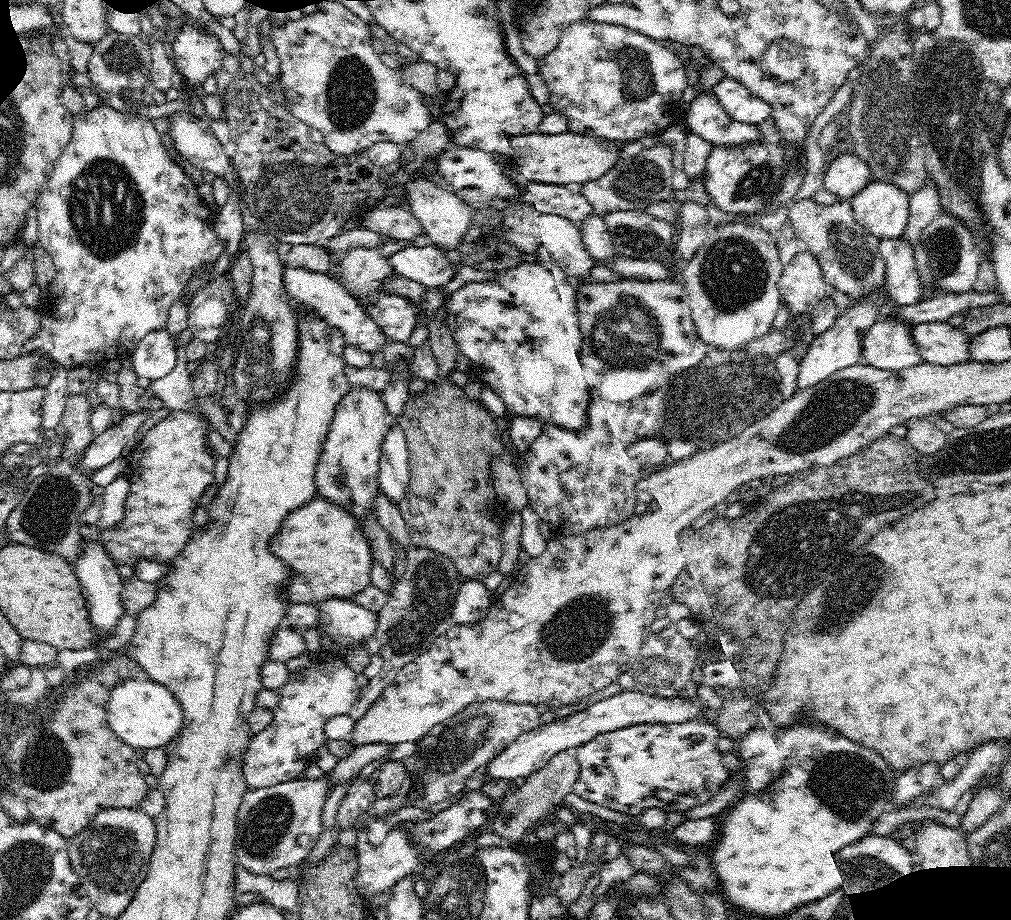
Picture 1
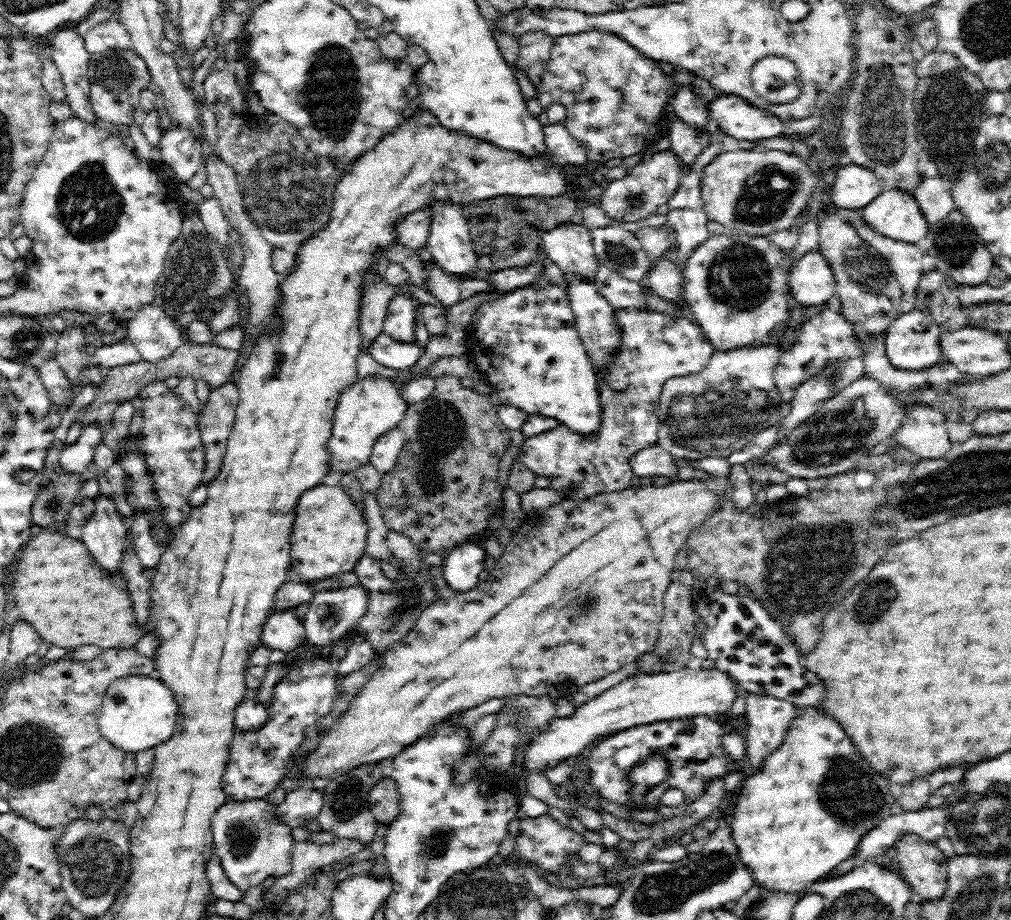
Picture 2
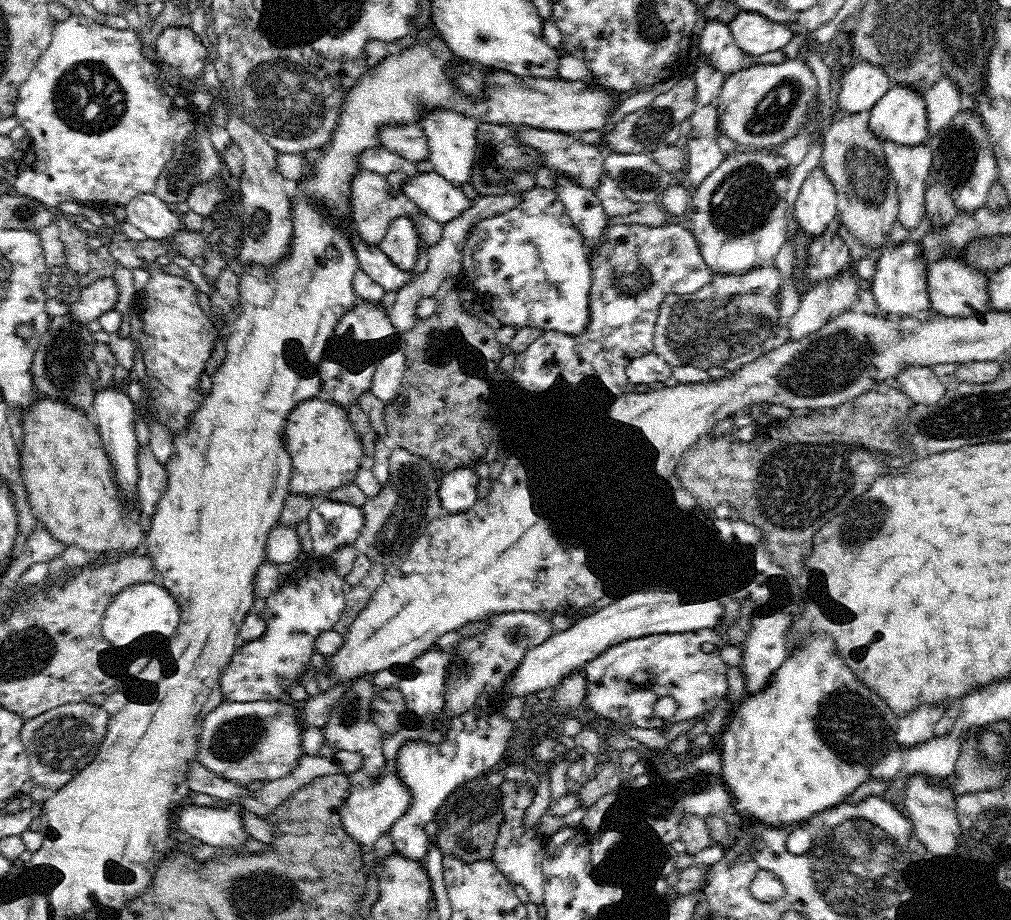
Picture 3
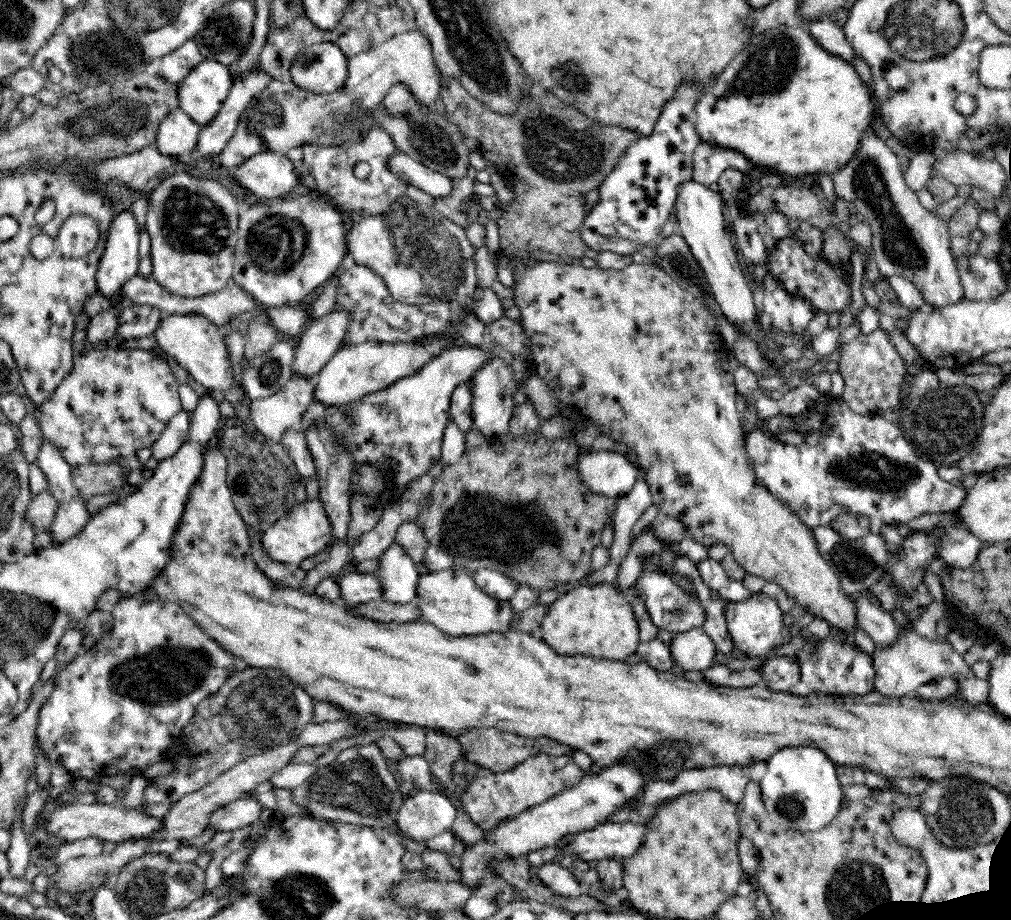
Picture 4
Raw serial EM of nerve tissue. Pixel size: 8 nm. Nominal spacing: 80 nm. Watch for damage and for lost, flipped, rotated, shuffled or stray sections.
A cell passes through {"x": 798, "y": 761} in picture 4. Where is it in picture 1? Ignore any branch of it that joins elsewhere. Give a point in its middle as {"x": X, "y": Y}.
{"x": 144, "y": 714}

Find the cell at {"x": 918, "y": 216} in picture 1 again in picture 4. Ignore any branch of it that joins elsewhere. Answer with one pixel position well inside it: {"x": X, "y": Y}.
{"x": 175, "y": 64}

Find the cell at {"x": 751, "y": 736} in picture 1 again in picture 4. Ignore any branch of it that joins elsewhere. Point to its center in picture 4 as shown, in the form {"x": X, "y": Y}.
{"x": 709, "y": 161}

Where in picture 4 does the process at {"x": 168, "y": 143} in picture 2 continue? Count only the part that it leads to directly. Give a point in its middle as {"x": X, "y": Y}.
{"x": 240, "y": 812}

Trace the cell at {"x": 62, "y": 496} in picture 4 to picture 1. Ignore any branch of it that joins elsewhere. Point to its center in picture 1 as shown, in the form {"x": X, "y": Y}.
{"x": 770, "y": 10}

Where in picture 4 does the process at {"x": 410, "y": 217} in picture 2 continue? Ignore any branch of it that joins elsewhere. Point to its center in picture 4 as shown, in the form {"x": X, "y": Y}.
{"x": 292, "y": 576}

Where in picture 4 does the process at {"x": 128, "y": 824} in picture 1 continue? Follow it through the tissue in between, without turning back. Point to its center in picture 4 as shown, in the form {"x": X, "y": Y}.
{"x": 960, "y": 812}

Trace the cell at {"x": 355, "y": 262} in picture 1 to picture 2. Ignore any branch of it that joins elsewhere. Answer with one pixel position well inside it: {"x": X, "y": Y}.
{"x": 376, "y": 294}

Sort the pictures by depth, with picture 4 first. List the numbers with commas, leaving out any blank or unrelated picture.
4, 2, 3, 1

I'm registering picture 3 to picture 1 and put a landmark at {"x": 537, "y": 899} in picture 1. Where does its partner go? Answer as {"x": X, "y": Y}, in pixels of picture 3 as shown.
{"x": 548, "y": 818}

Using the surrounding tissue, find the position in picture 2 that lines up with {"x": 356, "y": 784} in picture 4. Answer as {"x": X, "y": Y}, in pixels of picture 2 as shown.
{"x": 197, "y": 276}

